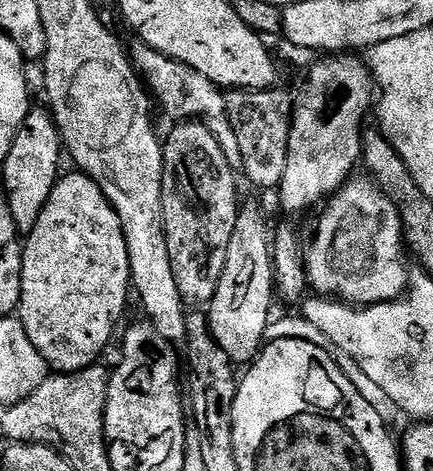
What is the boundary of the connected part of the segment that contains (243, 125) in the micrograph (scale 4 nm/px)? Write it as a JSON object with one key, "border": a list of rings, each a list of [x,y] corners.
{"border":[[[275,86],[275,87],[267,90],[267,91],[264,91],[264,92],[252,92],[249,90],[234,90],[234,91],[231,91],[229,93],[229,95],[226,96],[226,109],[228,110],[228,118],[232,122],[232,130],[236,134],[236,139],[239,140],[239,142],[240,142],[240,158],[242,159],[242,167],[240,169],[240,172],[241,172],[241,175],[244,177],[244,180],[245,180],[244,175],[246,175],[247,182],[250,184],[255,184],[255,186],[258,188],[274,188],[274,189],[277,189],[279,187],[279,185],[281,185],[282,179],[284,178],[284,166],[288,166],[288,134],[290,133],[290,121],[292,119],[292,96],[291,96],[291,100],[290,100],[289,94],[286,93],[284,89],[282,89],[282,86]]]}

